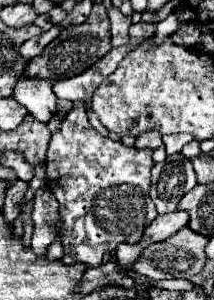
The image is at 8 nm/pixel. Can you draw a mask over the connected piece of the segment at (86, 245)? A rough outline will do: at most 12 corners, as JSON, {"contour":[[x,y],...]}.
{"contour":[[76,101],[52,135],[62,263],[98,267],[156,219],[152,151]]}

